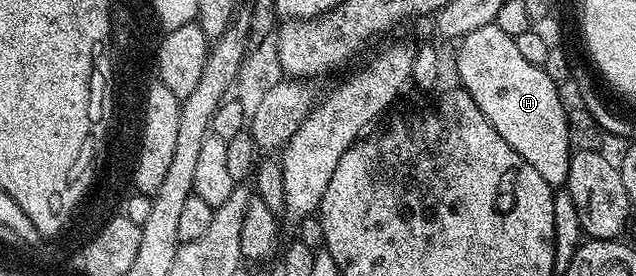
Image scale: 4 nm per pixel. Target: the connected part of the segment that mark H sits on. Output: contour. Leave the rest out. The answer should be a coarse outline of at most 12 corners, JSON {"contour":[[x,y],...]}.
{"contour":[[494,22],[457,47],[461,90],[561,188],[572,144],[544,67]]}

